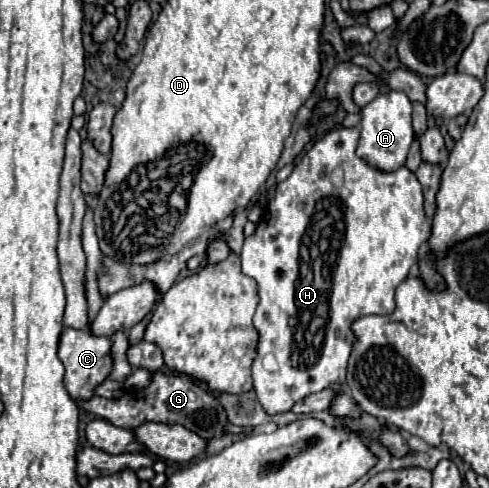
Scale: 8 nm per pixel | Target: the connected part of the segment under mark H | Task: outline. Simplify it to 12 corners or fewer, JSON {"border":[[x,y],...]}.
{"border":[[334,129],[276,187],[242,273],[270,415],[344,383],[394,311],[422,185]]}

